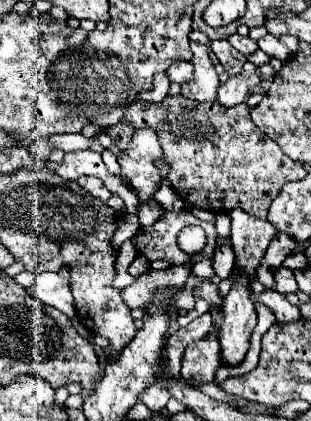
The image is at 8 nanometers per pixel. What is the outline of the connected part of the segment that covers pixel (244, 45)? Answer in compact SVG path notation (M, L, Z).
M238 33L230 35L230 37L228 37L228 41L230 41L230 45L232 45L232 47L236 47L236 49L238 49L240 53L244 53L244 55L250 55L250 53L254 53L254 51L258 49L256 41L252 41L250 37L240 37Z

